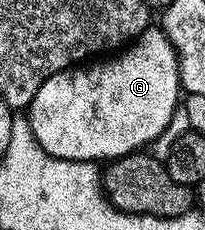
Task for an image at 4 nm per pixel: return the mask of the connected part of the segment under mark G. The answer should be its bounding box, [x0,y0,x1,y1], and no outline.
[26,26,181,162]

